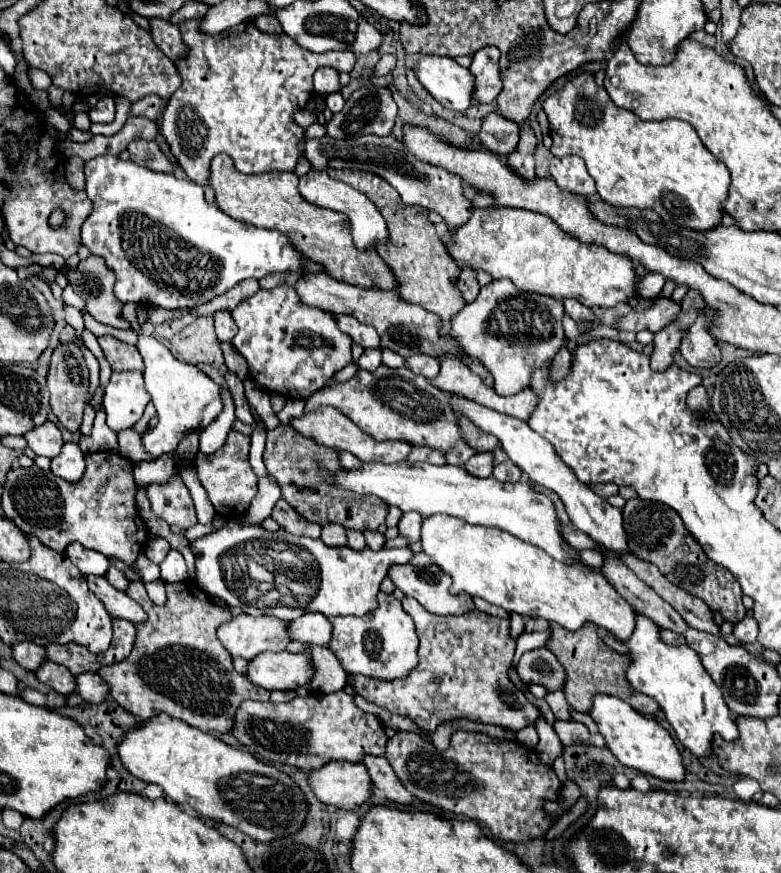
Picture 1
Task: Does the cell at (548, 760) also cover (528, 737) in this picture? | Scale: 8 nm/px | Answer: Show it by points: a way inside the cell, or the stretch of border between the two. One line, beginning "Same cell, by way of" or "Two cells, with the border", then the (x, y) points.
Two cells, with the border (534, 725), (539, 736), (539, 742), (534, 750)

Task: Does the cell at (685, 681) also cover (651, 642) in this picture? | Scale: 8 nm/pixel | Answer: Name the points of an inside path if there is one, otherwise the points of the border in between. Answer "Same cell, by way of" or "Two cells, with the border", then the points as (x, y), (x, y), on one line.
Same cell, by way of (657, 669)

